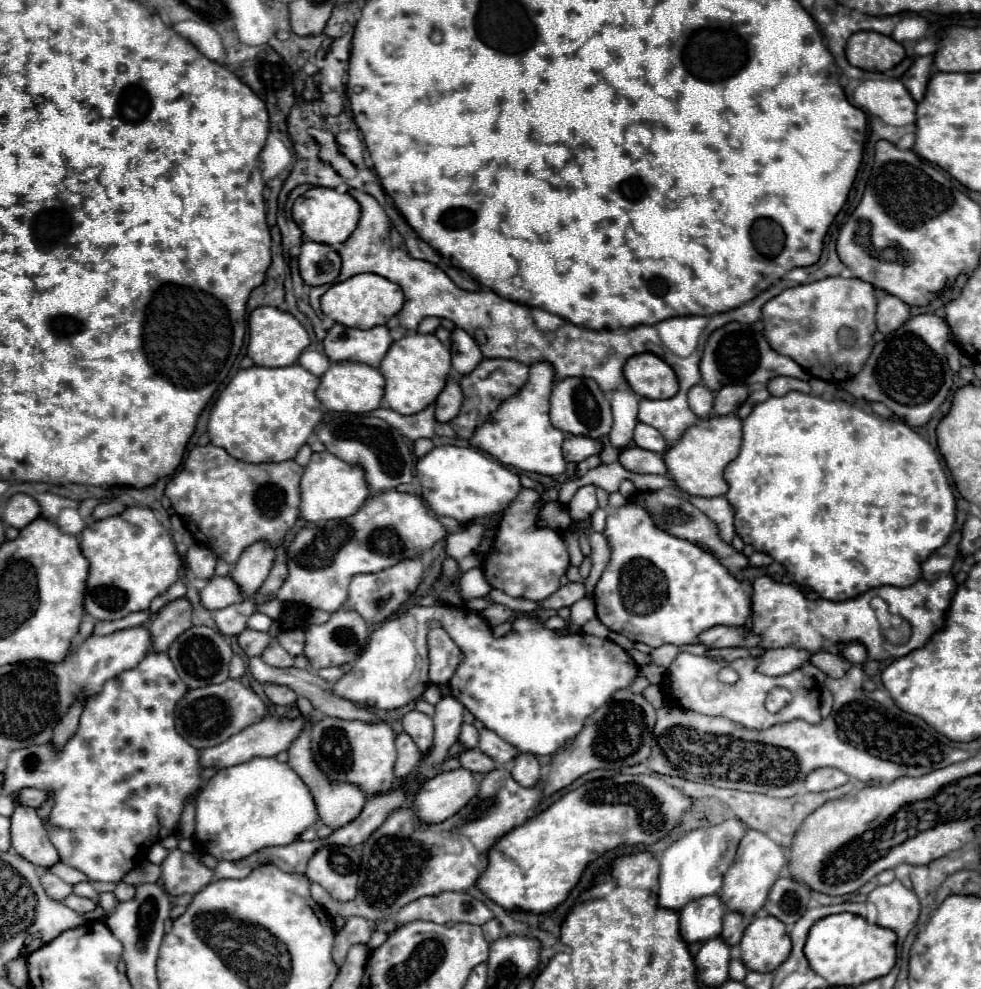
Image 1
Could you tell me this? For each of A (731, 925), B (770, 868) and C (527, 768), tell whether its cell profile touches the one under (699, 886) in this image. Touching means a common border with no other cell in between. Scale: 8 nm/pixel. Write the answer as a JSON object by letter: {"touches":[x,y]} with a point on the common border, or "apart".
{"A":"apart","B":{"touches":[733,861]},"C":"apart"}

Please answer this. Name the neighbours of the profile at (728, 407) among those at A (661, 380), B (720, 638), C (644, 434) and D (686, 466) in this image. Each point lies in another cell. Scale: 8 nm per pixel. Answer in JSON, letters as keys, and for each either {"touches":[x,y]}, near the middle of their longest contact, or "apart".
{"A":"apart","B":"apart","C":"apart","D":{"touches":[724,415]}}

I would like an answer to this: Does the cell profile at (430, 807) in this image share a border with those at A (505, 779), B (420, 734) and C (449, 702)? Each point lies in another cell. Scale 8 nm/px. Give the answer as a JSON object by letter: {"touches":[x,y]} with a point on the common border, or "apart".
{"A":{"touches":[448,817]},"B":"apart","C":{"touches":[431,776]}}

